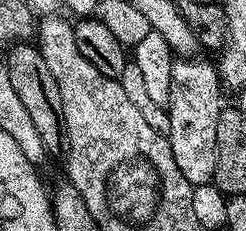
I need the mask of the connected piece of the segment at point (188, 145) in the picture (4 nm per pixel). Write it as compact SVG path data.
M181 58L173 62L171 68L171 86L169 92L169 133L171 156L179 164L179 172L187 176L190 184L203 186L212 183L215 172L215 128L219 128L219 112L223 87L221 76L212 61L204 62L201 58Z

